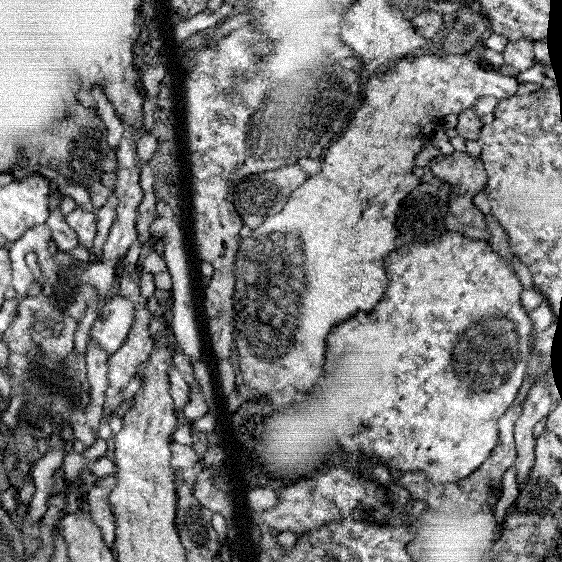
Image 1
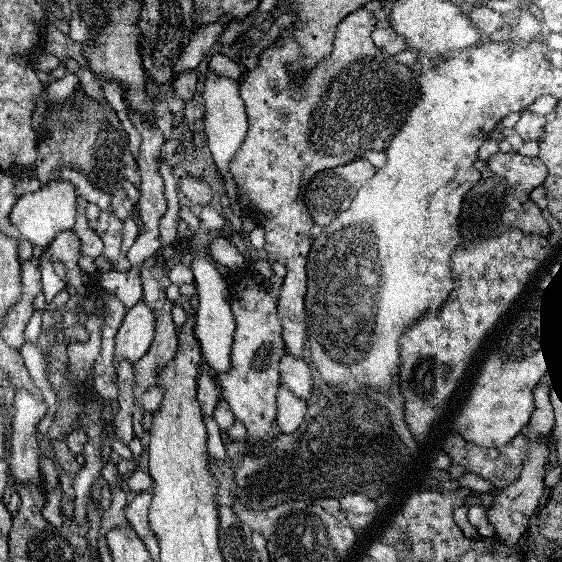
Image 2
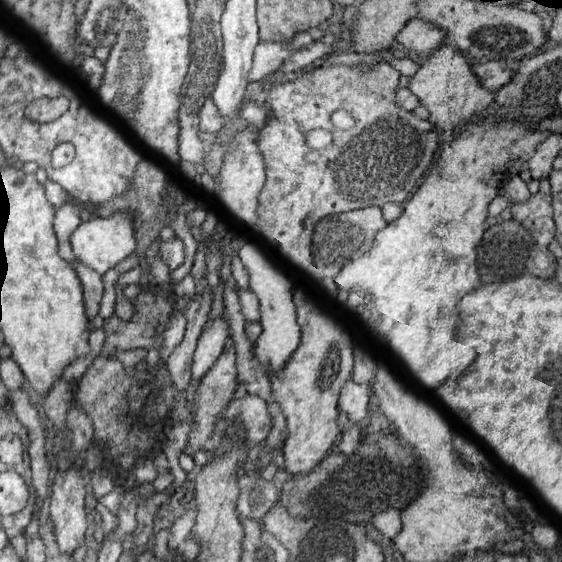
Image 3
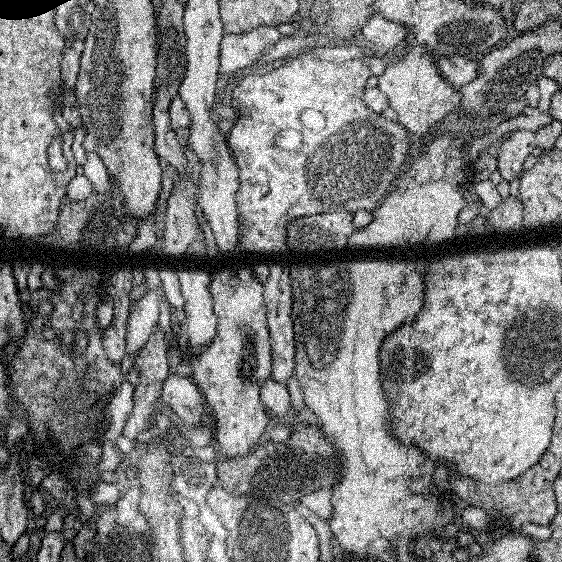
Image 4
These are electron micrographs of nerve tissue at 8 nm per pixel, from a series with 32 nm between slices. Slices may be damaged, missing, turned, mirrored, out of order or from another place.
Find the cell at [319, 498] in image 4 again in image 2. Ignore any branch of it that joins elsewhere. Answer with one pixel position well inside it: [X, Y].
[357, 504]

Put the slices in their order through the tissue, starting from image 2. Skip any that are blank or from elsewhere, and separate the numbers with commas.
2, 1, 3, 4

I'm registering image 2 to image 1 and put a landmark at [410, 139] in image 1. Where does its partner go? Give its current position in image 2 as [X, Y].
[469, 135]

